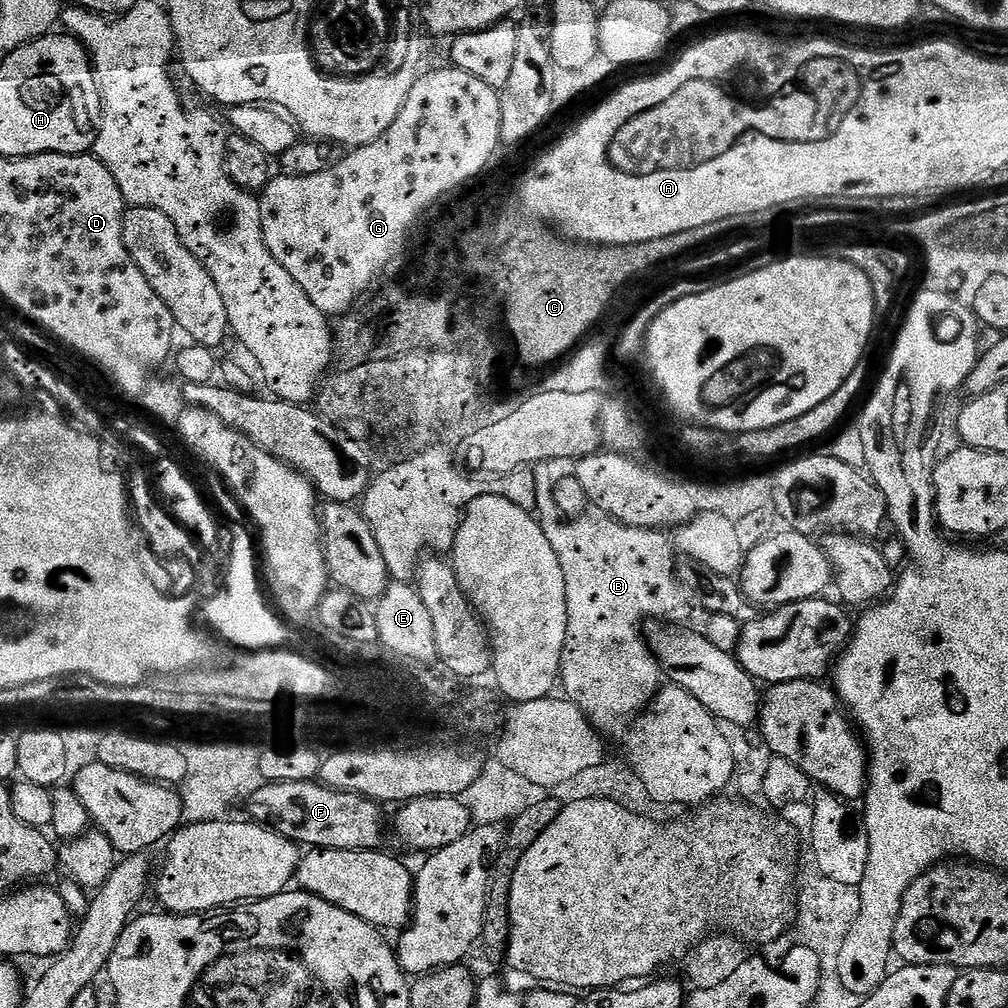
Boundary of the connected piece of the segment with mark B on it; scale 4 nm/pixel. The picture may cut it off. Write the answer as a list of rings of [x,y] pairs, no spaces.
[[[549,461],[536,463],[532,466],[535,474],[535,513],[542,530],[546,534],[546,538],[550,542],[550,546],[554,546],[554,554],[558,554],[558,562],[562,566],[562,578],[566,578],[566,610],[568,611],[568,637],[564,643],[562,650],[562,658],[560,659],[560,678],[559,683],[564,684],[563,695],[570,699],[580,707],[588,716],[589,720],[596,725],[597,729],[612,732],[619,726],[623,720],[631,721],[640,715],[649,704],[656,698],[657,692],[662,687],[660,675],[662,669],[660,661],[652,655],[651,647],[646,639],[645,633],[640,633],[640,627],[643,626],[644,620],[648,620],[651,616],[657,616],[660,622],[680,622],[684,615],[688,612],[688,600],[684,597],[684,592],[680,589],[680,580],[676,577],[676,558],[678,552],[673,545],[673,541],[669,539],[663,531],[655,528],[631,528],[622,522],[618,522],[610,514],[599,510],[589,510],[580,516],[571,518],[565,517],[555,501],[554,486],[556,485],[556,473],[554,474],[553,465]]]

